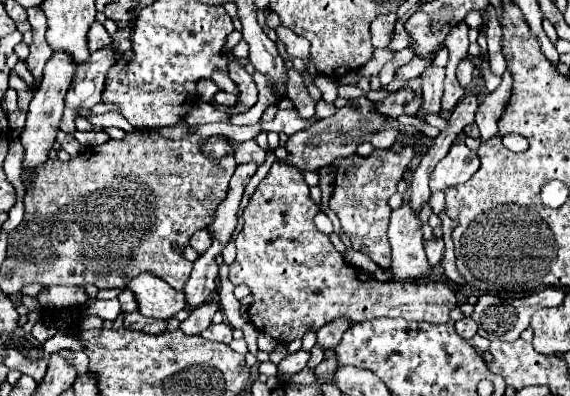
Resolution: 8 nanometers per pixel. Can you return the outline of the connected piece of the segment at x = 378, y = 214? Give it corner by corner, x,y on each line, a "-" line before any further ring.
406,143
400,151
394,149
374,149
368,157
350,155
334,159
336,181
334,193
330,197
330,209
338,215
344,233
350,237
352,249
368,255
378,267
386,269
392,263
390,245
386,237
388,217
390,217
390,195
396,193
398,181
404,177
410,161
414,157
414,145

